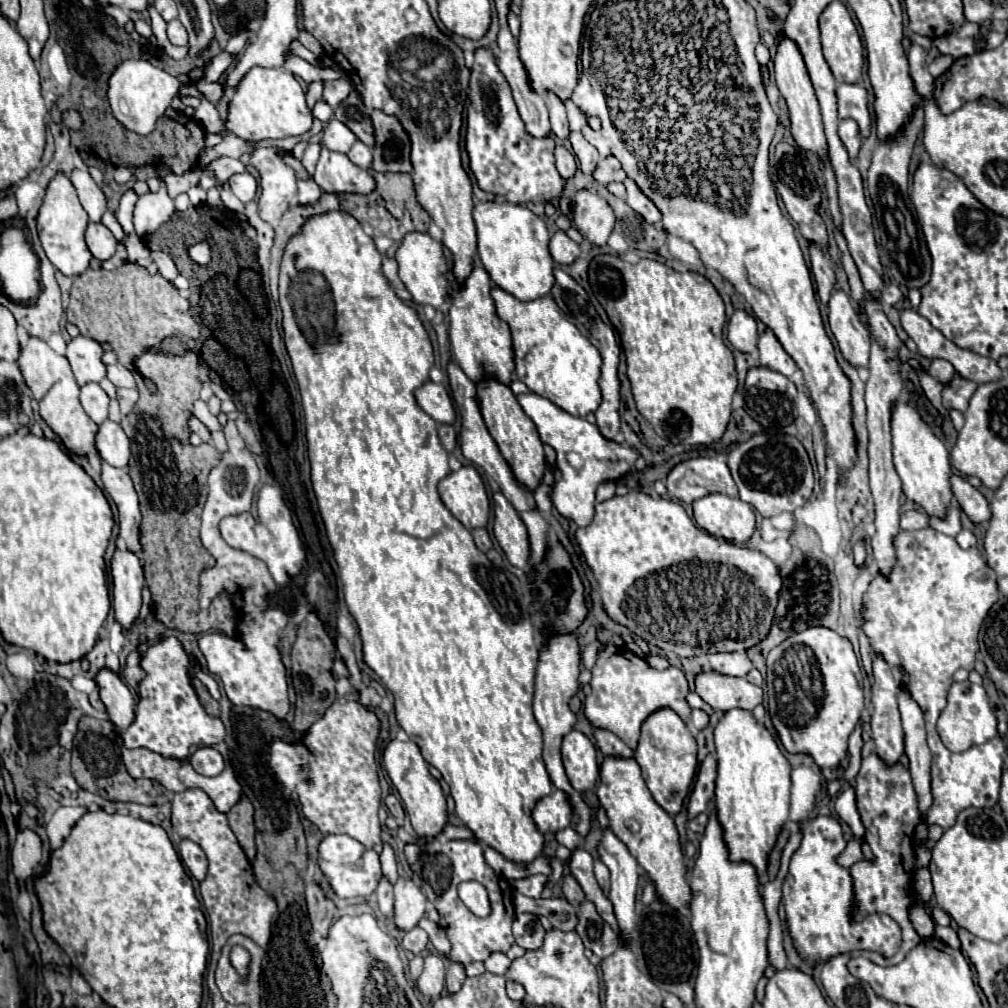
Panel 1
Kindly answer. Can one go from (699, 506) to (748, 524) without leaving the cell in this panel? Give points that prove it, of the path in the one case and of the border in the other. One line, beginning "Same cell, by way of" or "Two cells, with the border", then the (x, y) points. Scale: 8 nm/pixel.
Same cell, by way of (723, 514)

